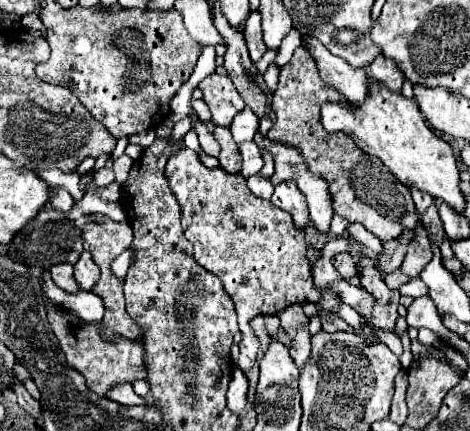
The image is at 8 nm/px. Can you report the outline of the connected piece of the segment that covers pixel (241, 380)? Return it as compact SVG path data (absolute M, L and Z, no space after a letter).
M237 369L233 375L231 375L231 383L229 383L229 389L227 389L227 407L241 415L243 409L245 409L245 403L247 403L247 379L245 375Z

